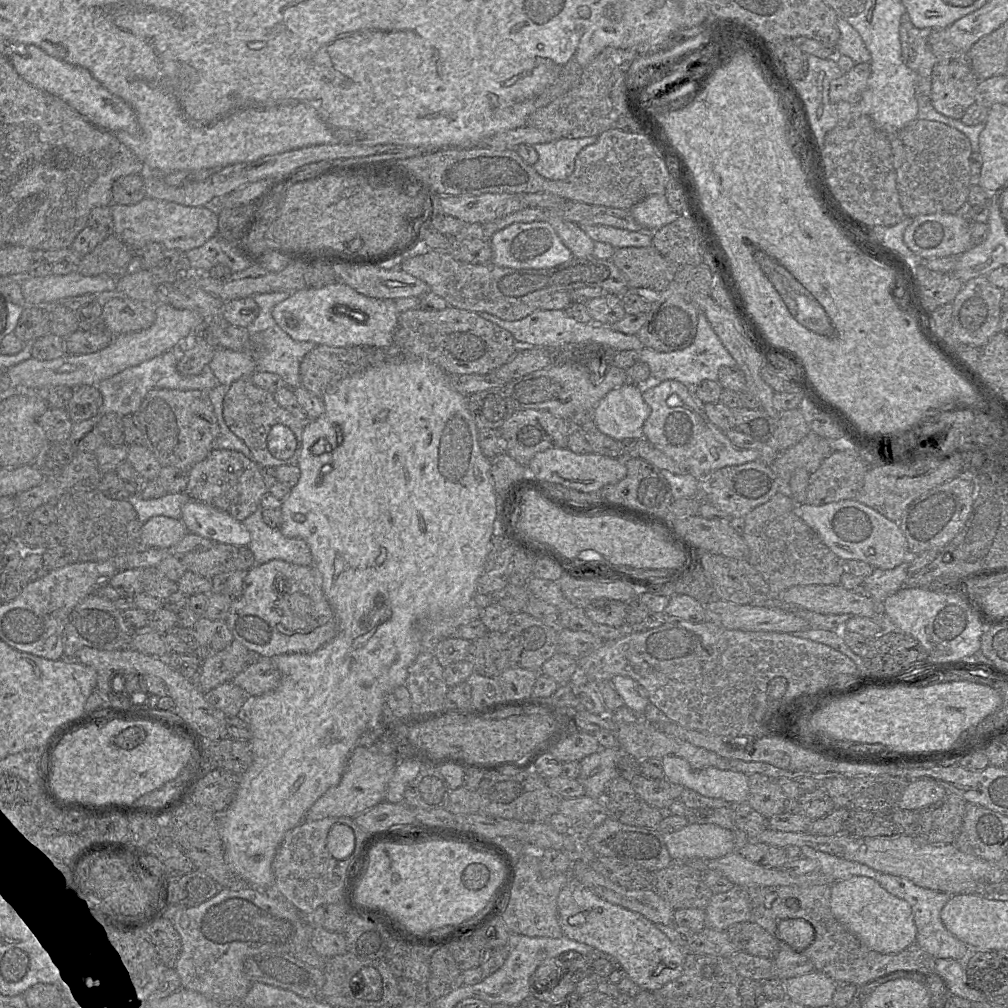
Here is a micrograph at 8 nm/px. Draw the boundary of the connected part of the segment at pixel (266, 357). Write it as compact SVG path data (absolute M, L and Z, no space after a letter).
M280 291L254 294L252 297L259 307L256 319L247 327L250 337L250 349L233 351L215 346L214 356L209 367L220 384L230 386L240 379L249 379L254 372L269 372L279 375L286 387L295 389L300 384L300 364L304 356L317 344L310 341L296 341L284 332L275 322L272 310L275 305L291 296L295 291Z

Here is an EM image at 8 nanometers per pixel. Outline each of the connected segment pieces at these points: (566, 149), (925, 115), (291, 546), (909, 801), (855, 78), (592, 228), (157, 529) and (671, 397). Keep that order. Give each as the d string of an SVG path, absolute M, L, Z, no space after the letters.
M598 136L560 138L552 142L533 145L538 160L533 168L549 180L564 180L574 171L579 152L597 141Z
M905 14L901 17L900 24L900 42L902 47L902 57L906 66L912 70L915 75L915 96L918 105L917 118L923 120L930 120L943 123L953 127L964 135L967 136L971 143L972 152L979 152L979 135L985 127L985 122L979 123L974 126L968 126L958 119L947 117L935 110L931 102L931 87L932 87L932 72L937 60L930 48L929 37L935 29L919 29L915 27L910 21L908 15Z
M261 506L242 521L249 531L251 540L248 549L254 555L256 564L279 559L300 566L312 566L313 557L308 544L299 538L285 537L279 528L272 528L262 519Z
M931 780L909 782L897 809L920 810L940 801L947 793L944 787Z
M870 62L855 65L851 70L834 79L829 87L829 99L837 104L840 101L857 103L860 101L871 74Z
M578 225L593 241L604 242L614 248L652 246L652 232L639 232L604 225Z
M155 516L142 524L140 548L169 549L188 533L182 521L165 516Z
M666 380L643 390L642 397L651 413L643 425L643 437L676 461L685 471L702 477L726 466L741 465L759 459L755 450L734 446L726 434L708 418L704 404L677 380Z

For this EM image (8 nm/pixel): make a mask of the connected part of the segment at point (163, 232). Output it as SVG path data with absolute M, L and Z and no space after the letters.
M144 197L131 205L110 205L114 222L114 235L129 247L141 247L157 242L167 249L180 249L185 253L202 246L218 231L217 210L206 206L185 206L175 202Z

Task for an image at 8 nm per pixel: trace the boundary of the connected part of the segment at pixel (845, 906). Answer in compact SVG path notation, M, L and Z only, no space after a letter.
M853 876L831 884L830 909L834 917L868 948L896 954L915 943L917 928L909 903L885 890L877 881Z

